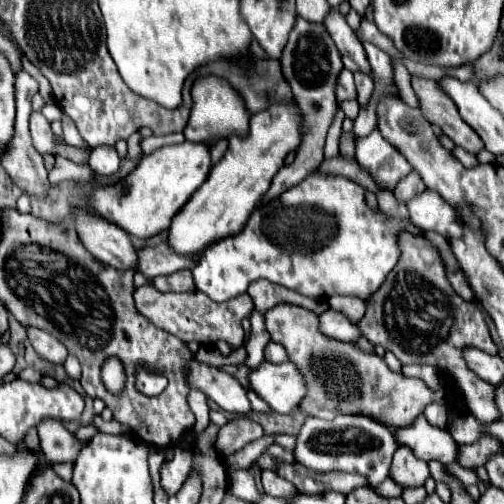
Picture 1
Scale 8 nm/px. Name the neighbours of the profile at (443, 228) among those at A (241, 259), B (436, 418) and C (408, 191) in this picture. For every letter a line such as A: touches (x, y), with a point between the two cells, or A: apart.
A: touches (415, 225)
B: apart
C: touches (416, 196)

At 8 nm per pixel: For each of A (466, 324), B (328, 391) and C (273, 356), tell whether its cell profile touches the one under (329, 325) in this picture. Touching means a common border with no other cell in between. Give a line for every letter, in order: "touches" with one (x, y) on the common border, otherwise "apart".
A: touches (358, 329)
B: touches (328, 336)
C: apart

